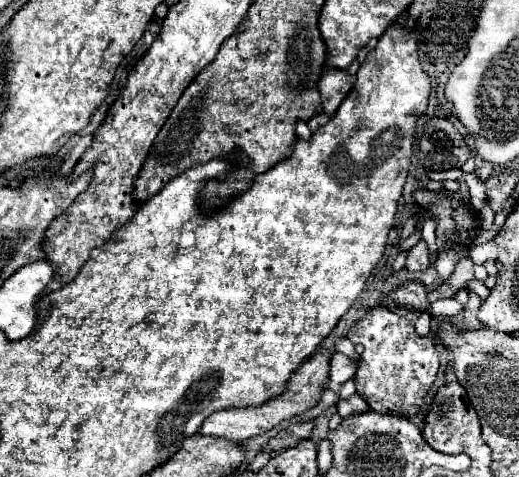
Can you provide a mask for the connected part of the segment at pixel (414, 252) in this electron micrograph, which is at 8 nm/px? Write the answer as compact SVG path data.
M420 239L418 245L408 251L406 269L408 269L408 271L426 271L428 265L430 265L430 251L428 251L426 241Z

